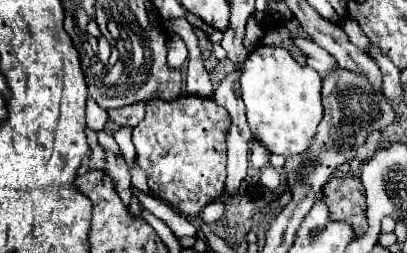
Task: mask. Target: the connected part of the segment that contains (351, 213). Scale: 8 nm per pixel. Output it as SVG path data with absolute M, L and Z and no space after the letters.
M333 177L323 187L323 203L329 207L331 221L343 221L353 227L355 237L365 235L365 193L357 193L359 179Z

